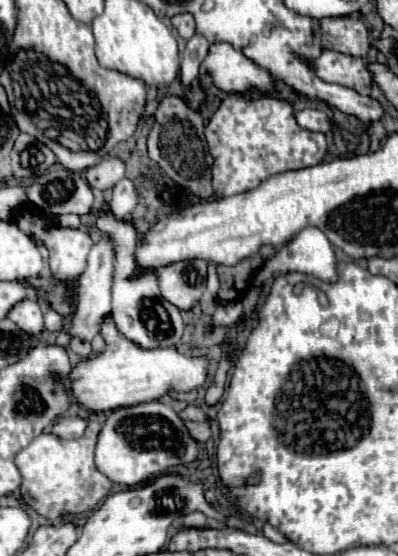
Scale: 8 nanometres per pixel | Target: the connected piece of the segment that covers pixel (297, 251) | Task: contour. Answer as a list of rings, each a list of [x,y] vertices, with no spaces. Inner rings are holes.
[[[309,226],[309,228],[303,228],[291,242],[287,242],[283,248],[279,248],[275,252],[275,256],[271,260],[267,260],[257,272],[255,276],[251,278],[251,286],[261,286],[265,284],[267,280],[279,276],[279,274],[287,274],[287,272],[303,272],[303,274],[311,274],[311,276],[317,276],[325,282],[333,282],[337,278],[337,270],[335,270],[335,252],[327,240],[327,236],[315,228],[315,226]]]

